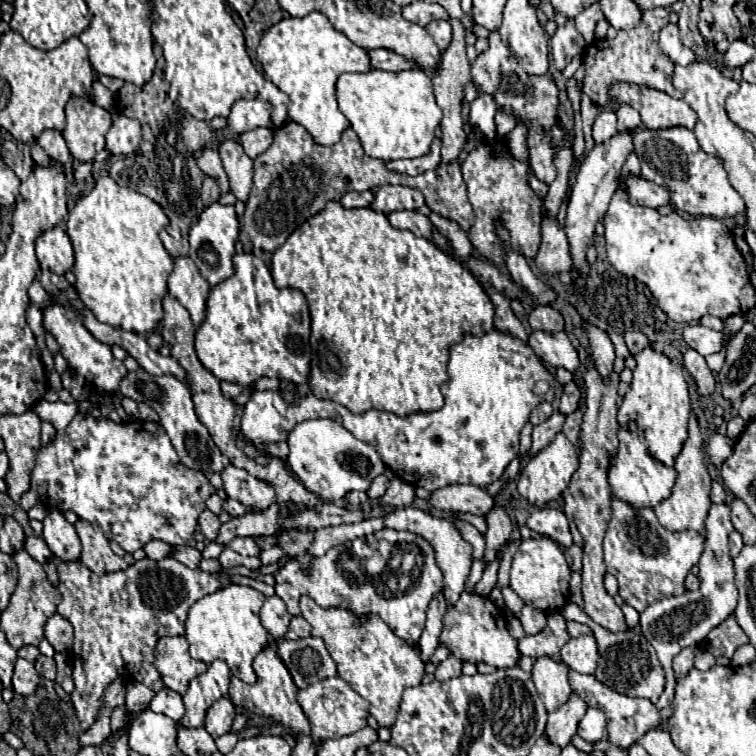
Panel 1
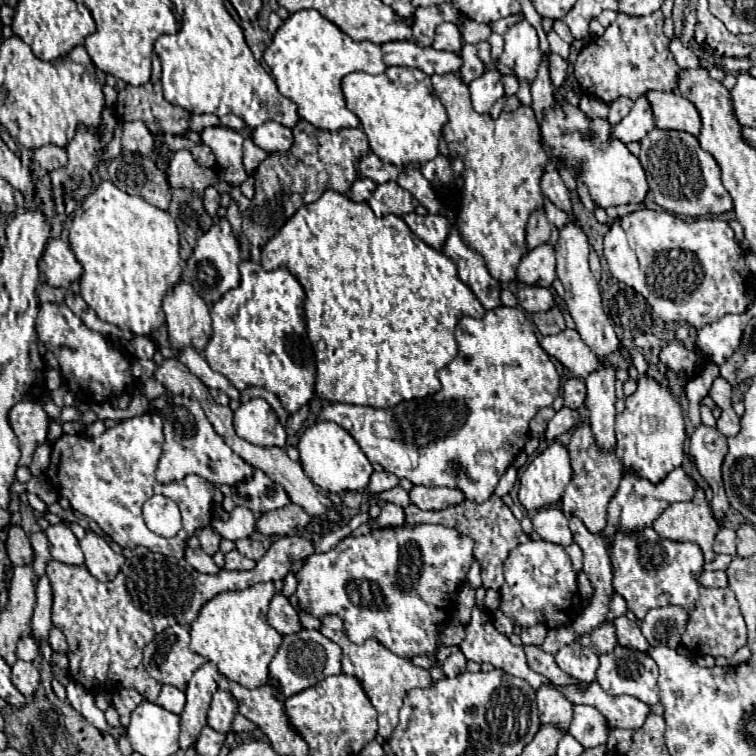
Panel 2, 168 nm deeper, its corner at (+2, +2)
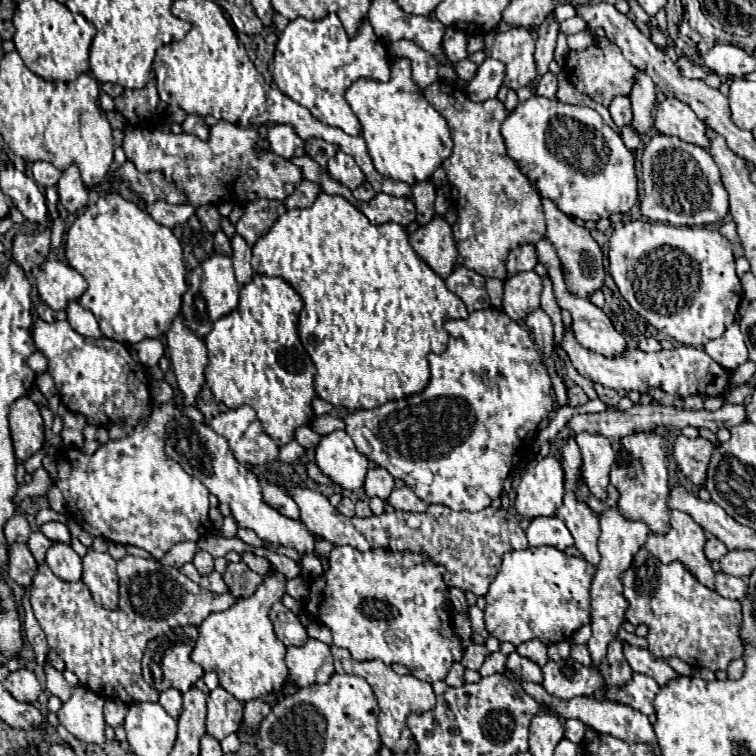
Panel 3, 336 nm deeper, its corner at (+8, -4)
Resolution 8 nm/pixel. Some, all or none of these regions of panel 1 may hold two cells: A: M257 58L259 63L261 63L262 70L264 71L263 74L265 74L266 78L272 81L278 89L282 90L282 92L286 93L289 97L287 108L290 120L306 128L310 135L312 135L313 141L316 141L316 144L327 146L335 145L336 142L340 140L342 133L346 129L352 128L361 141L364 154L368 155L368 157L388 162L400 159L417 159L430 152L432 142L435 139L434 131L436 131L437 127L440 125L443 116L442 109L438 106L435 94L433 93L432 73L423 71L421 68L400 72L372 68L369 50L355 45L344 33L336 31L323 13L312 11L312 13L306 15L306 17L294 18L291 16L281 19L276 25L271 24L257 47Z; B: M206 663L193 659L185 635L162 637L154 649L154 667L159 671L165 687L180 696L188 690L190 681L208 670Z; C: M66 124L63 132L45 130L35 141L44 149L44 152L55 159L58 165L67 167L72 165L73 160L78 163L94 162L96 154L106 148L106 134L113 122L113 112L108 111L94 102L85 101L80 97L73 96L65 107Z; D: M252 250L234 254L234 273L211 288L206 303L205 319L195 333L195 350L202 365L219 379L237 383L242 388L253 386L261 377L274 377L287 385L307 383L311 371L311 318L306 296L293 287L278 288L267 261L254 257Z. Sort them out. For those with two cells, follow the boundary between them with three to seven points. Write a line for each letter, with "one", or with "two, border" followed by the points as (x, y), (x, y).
A: two, border (372, 68), (366, 72), (343, 72), (335, 82), (335, 94), (339, 111), (351, 127)
B: one
C: two, border (62, 132), (61, 135), (73, 159)
D: one

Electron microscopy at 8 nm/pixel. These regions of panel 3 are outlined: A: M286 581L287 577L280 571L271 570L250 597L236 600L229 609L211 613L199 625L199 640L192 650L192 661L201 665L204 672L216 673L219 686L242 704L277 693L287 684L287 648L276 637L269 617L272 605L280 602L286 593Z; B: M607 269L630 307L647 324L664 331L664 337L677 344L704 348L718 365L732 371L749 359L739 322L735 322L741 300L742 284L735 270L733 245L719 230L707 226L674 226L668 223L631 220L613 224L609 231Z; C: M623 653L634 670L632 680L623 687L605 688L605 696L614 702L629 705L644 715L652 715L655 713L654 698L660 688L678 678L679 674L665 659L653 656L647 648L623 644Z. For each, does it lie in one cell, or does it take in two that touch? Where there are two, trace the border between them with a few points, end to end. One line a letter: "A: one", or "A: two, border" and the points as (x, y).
A: one
B: two, border (735, 322), (722, 336), (711, 338), (703, 347)
C: two, border (634, 672), (647, 674), (661, 687)

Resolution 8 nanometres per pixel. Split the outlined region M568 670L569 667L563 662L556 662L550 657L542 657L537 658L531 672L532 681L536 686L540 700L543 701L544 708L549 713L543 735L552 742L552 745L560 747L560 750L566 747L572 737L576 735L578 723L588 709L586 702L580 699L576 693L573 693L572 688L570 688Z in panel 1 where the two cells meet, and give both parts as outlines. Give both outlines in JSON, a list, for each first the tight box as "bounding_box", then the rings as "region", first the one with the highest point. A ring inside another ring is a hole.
[{"bounding_box":[532,657,573,714],"region":[[[550,657],[537,658],[532,668],[532,681],[549,714],[569,701],[573,692],[568,682],[568,670],[566,664],[556,662]]]},{"bounding_box":[544,693,588,748],"region":[[[571,693],[569,701],[560,706],[557,711],[548,714],[544,736],[552,745],[562,748],[570,743],[576,735],[578,723],[586,713],[588,705],[576,693]]]}]

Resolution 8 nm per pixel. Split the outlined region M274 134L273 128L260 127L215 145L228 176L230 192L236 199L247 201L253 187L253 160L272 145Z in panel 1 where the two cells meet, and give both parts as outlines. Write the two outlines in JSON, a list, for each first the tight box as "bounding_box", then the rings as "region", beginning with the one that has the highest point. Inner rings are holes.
[{"bounding_box":[238,127,275,160],"region":[[[260,127],[253,129],[253,131],[246,131],[241,133],[238,138],[239,143],[242,144],[244,152],[250,159],[255,160],[259,157],[272,143],[274,142],[275,130],[270,127]]]},{"bounding_box":[215,137,253,202],"region":[[[230,137],[234,139],[226,139],[215,147],[228,176],[230,192],[246,202],[253,187],[253,159],[246,155],[238,138]]]}]

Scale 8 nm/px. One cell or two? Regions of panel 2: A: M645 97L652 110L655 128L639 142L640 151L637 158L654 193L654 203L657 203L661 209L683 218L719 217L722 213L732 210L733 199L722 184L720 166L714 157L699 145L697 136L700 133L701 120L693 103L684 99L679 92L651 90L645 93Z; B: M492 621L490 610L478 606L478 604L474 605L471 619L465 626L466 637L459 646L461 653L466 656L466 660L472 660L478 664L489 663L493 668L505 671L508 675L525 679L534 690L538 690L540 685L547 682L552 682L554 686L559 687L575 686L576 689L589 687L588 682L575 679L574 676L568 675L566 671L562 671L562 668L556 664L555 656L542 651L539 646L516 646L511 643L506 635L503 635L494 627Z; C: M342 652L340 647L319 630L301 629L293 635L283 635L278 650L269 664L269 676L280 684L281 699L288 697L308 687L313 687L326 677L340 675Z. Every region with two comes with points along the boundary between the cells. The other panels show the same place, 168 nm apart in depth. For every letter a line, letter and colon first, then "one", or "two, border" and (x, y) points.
A: two, border (655, 128), (684, 130), (696, 136)
B: two, border (523, 646), (526, 664), (549, 681)
C: one

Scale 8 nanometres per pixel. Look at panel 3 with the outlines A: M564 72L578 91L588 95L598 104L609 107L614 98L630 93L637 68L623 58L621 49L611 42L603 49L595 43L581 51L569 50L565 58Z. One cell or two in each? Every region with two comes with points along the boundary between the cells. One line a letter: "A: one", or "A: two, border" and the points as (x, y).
A: one

